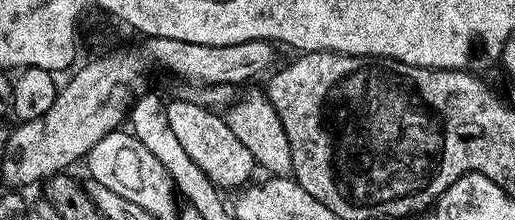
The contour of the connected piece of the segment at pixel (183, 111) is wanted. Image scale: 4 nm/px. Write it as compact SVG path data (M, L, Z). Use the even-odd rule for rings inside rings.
M176 98L168 103L167 113L169 126L173 126L173 134L181 141L185 154L189 154L189 158L193 158L193 162L197 162L197 166L205 170L216 188L239 190L252 179L251 171L256 171L257 168L253 154L245 150L245 145L233 135L233 130L229 130L226 119L218 111L202 108L192 100Z

